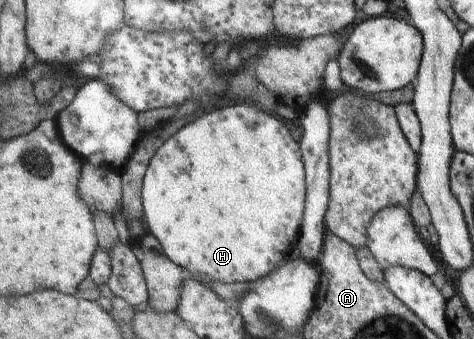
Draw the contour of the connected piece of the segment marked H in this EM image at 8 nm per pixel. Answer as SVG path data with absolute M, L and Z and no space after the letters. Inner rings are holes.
M240 102L232 106L221 107L205 114L199 114L197 120L185 125L167 140L149 163L144 176L144 190L142 201L144 204L144 220L161 244L165 254L180 267L186 268L191 274L197 275L199 280L209 282L254 282L275 271L277 266L287 258L287 255L298 246L301 227L304 223L306 209L306 168L304 165L300 142L295 142L289 128L275 116L263 112L260 104Z

